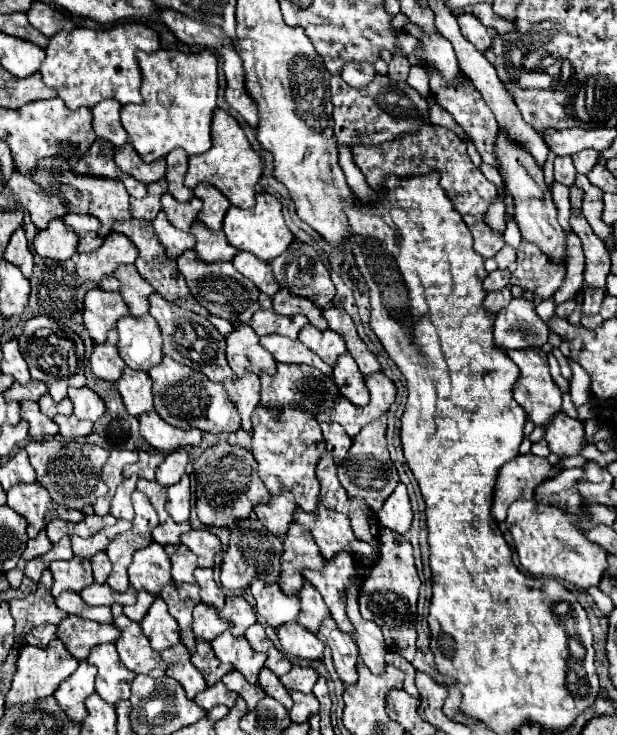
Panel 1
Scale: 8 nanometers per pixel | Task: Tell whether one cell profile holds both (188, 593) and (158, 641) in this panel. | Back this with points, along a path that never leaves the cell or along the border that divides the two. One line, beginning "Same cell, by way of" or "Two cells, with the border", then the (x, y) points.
Two cells, with the border (159, 596), (167, 603), (169, 612), (173, 615), (173, 618), (175, 618), (175, 620), (177, 620), (177, 622), (179, 623), (179, 642)

